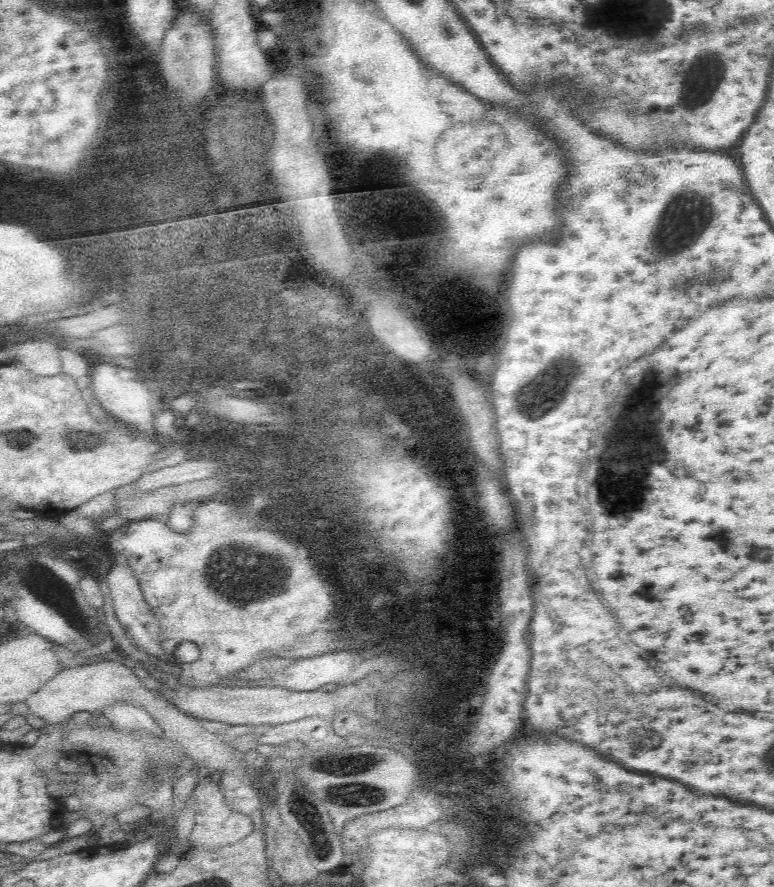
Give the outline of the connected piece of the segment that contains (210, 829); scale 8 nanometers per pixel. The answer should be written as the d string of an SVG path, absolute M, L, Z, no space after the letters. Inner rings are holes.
M210 778L203 781L196 786L191 796L196 798L193 814L195 825L189 835L191 848L213 849L223 847L242 840L253 831L252 819L247 815L234 812L226 806L224 793L218 782L212 782Z

